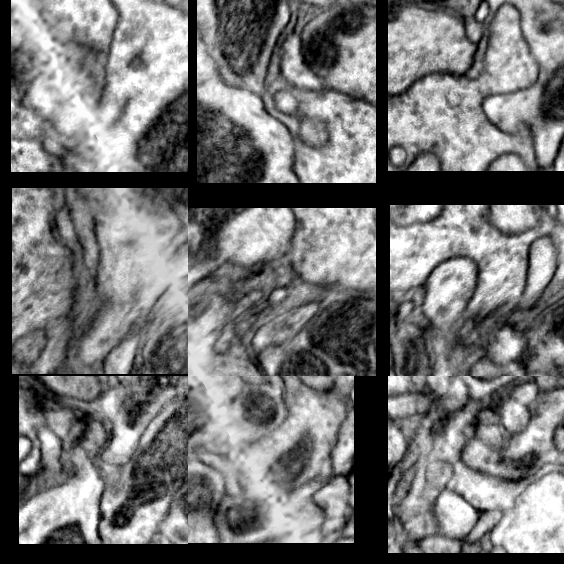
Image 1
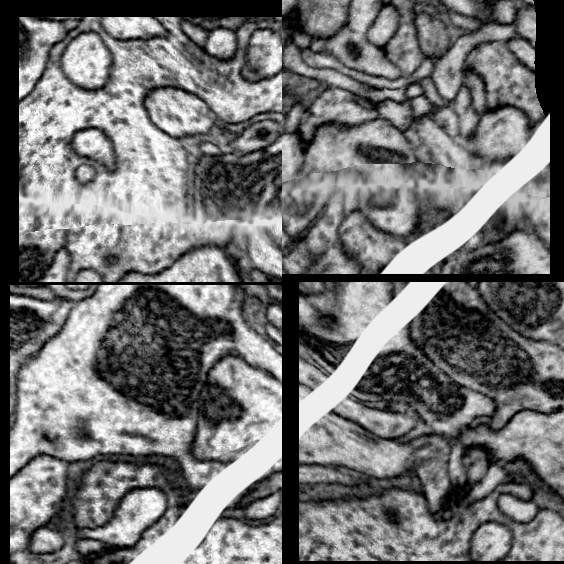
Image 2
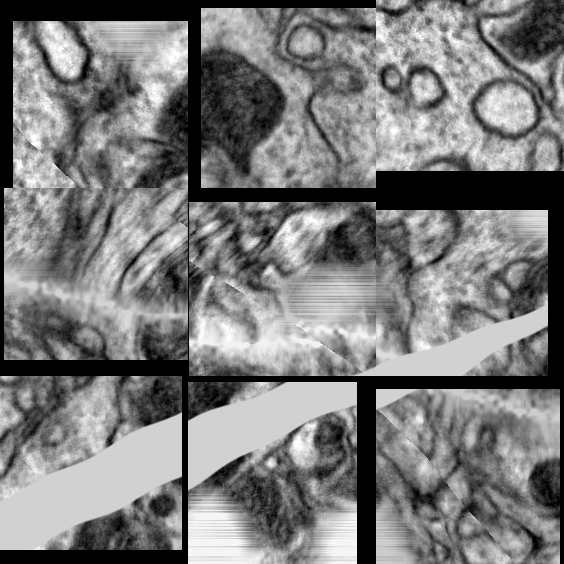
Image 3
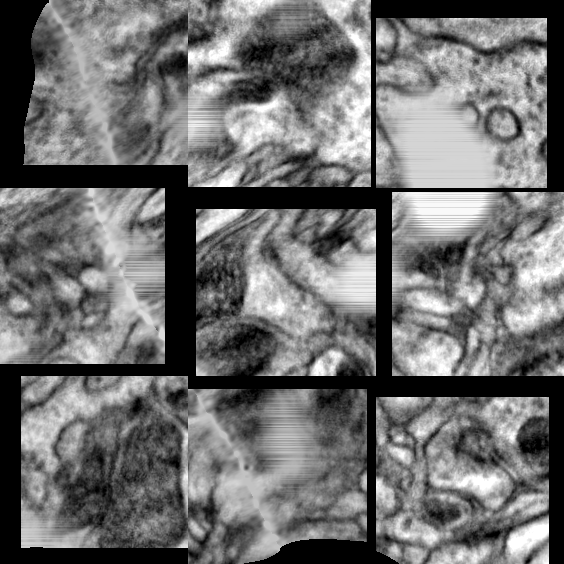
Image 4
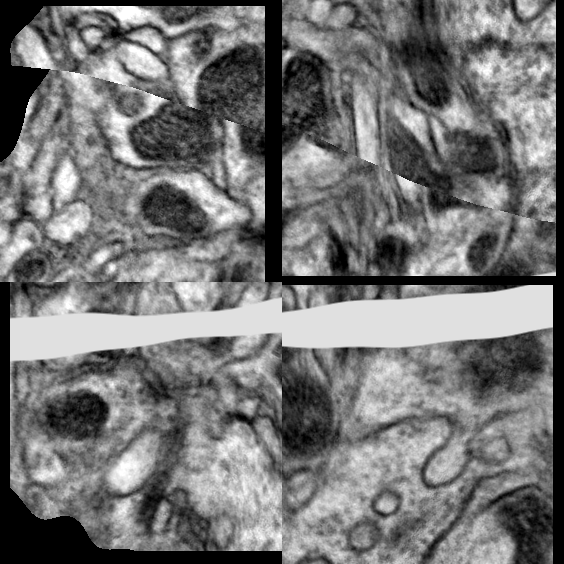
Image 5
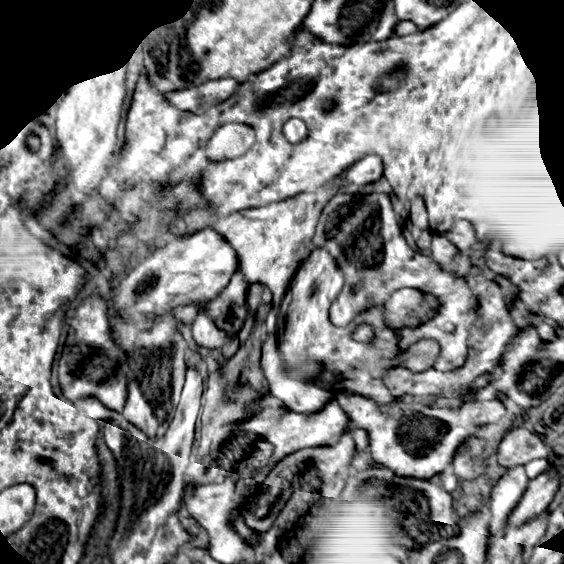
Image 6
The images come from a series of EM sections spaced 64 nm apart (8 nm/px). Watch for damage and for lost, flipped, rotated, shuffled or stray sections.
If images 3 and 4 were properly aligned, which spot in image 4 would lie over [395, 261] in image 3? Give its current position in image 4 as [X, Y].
[497, 230]

